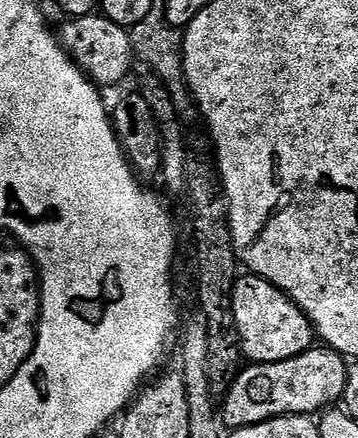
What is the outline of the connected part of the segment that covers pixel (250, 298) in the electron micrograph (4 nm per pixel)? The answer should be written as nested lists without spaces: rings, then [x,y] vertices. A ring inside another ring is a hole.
[[[250,273],[238,276],[233,291],[233,315],[240,354],[251,363],[275,364],[308,351],[315,343],[314,327],[283,291]]]

